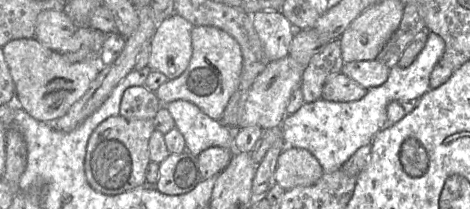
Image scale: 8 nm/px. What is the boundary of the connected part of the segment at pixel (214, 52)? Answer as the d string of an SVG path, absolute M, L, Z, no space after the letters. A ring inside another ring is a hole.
M194 26L191 40L193 52L188 67L178 78L162 84L155 94L162 105L186 100L198 106L210 118L219 121L239 85L243 62L240 46L231 35L213 26Z

